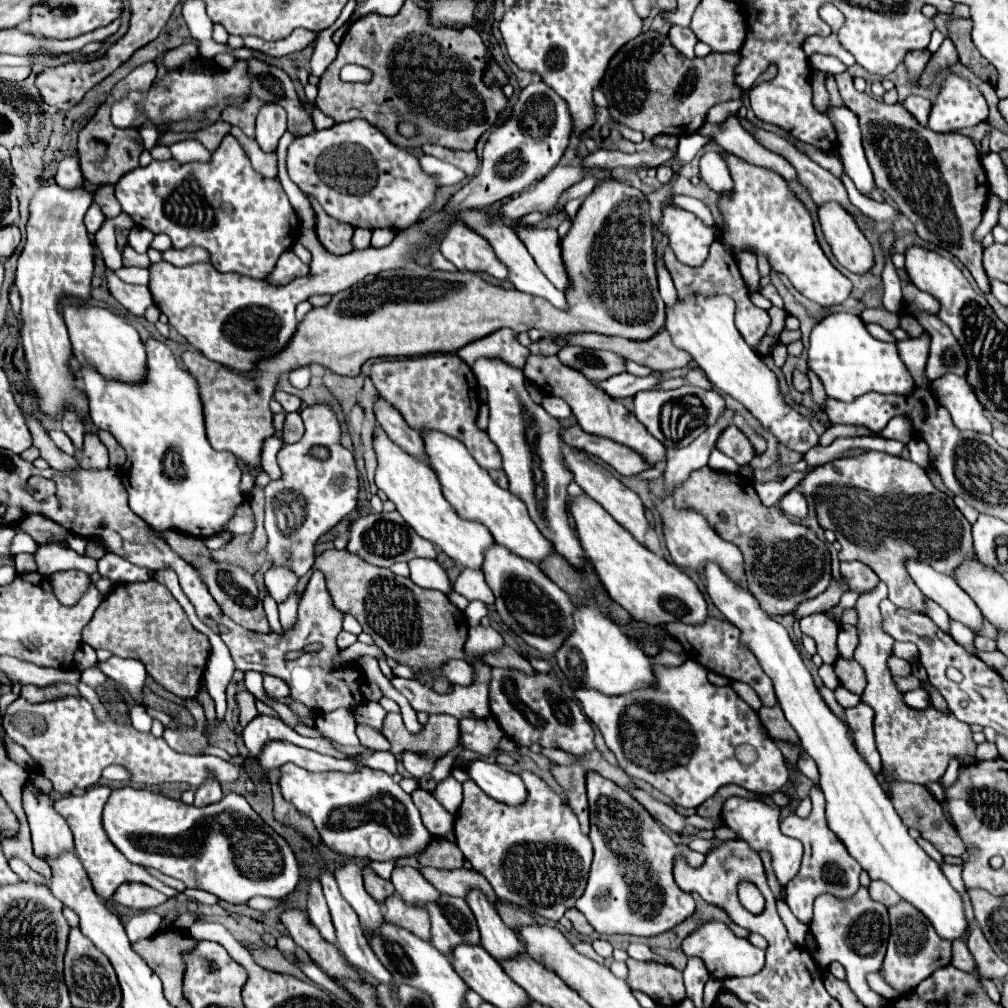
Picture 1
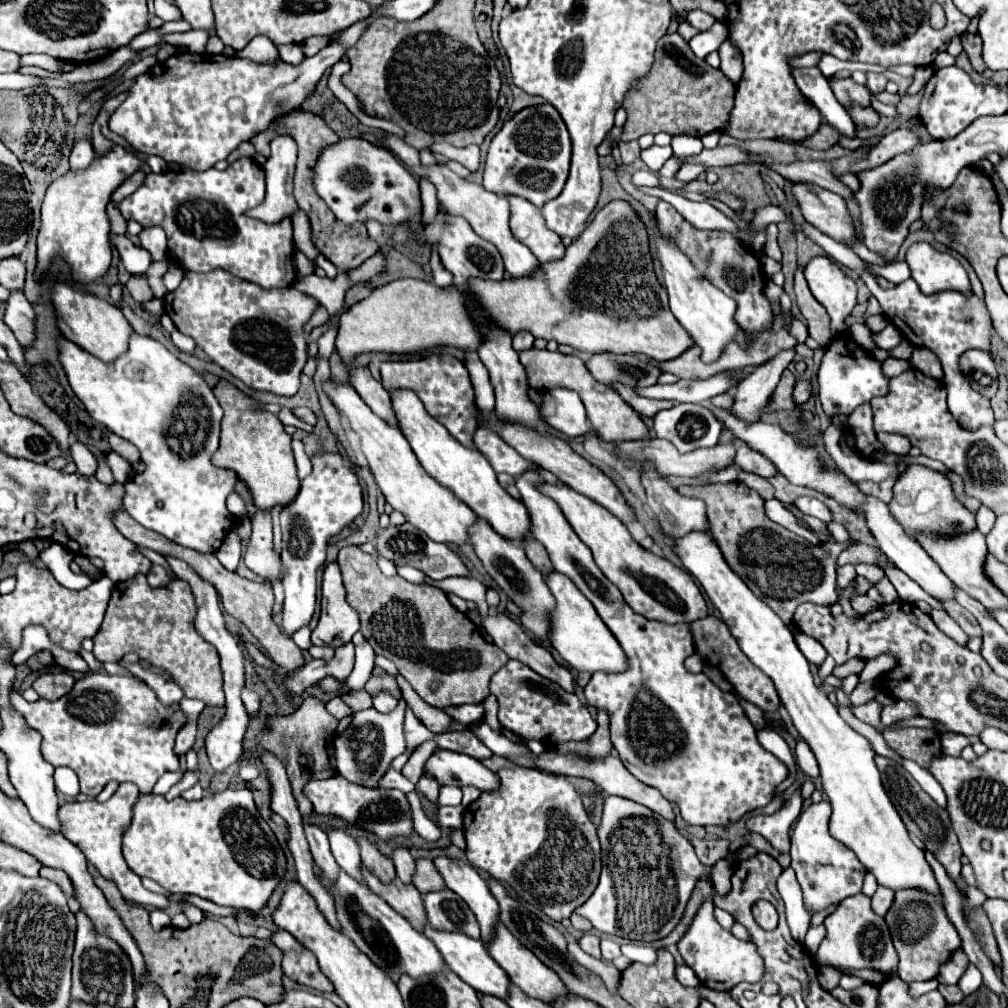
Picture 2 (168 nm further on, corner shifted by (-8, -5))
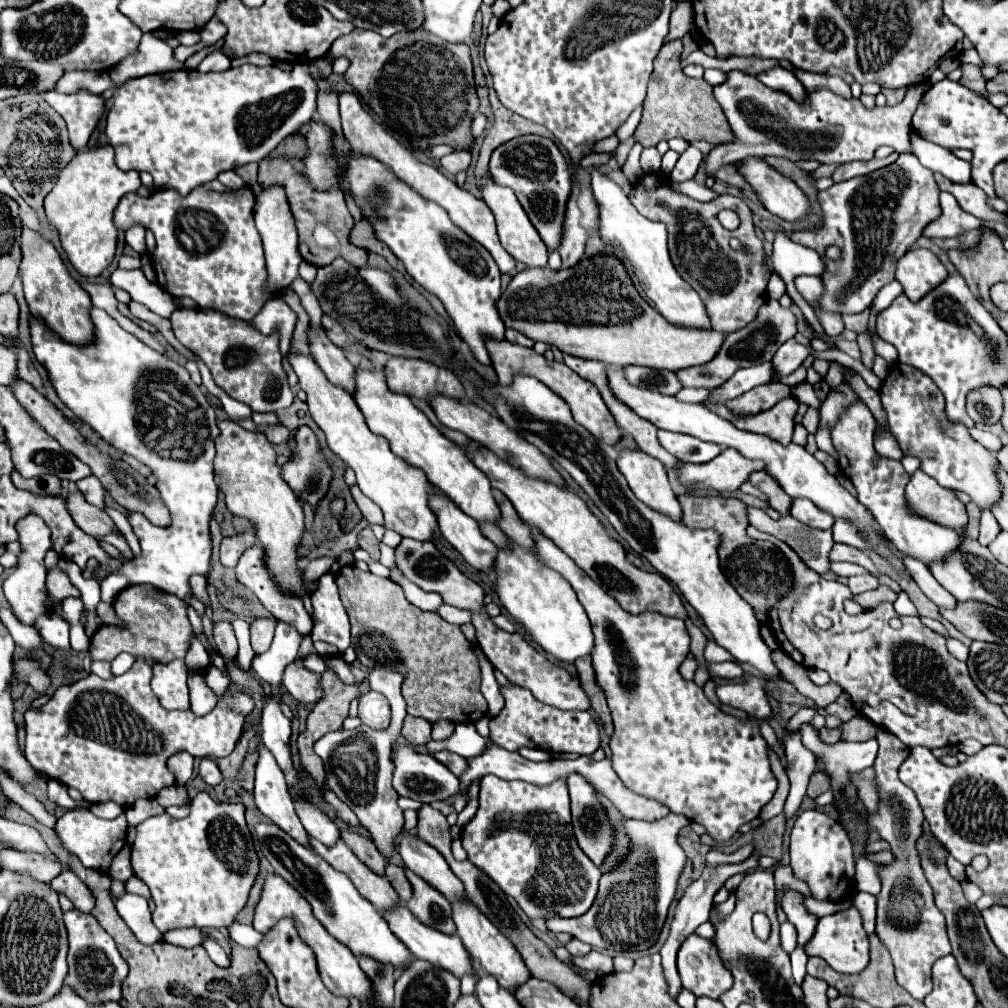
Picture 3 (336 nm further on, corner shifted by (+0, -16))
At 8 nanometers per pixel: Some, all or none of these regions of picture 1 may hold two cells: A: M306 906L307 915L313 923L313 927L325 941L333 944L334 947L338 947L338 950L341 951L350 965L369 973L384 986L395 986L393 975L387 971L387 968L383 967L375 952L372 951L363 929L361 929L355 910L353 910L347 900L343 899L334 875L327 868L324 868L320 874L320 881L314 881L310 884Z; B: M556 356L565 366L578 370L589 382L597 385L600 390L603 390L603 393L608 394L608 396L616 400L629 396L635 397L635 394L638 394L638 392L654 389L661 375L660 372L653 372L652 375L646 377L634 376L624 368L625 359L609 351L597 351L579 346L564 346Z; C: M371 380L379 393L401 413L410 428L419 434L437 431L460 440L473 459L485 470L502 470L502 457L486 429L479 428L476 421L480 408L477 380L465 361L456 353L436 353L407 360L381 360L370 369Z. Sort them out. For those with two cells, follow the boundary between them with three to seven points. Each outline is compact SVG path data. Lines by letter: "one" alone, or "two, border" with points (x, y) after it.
A: two, border (320, 881), (319, 886), (334, 925), (335, 942), (338, 946)
B: two, border (626, 371), (620, 371), (617, 374), (607, 376), (596, 384)
C: one

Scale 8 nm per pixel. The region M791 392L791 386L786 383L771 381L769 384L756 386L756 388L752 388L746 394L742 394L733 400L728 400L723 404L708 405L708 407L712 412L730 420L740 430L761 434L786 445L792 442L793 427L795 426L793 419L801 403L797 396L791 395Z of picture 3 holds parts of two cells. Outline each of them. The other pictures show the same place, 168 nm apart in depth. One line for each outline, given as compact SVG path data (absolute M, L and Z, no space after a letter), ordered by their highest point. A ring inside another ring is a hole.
M771 381L769 384L762 384L752 388L746 394L724 402L726 408L734 415L753 416L759 412L769 410L783 398L791 395L791 386L782 381Z
M788 395L787 398L779 400L773 408L753 414L753 416L734 415L724 403L708 405L708 407L712 412L730 420L740 430L761 434L786 445L792 442L793 427L795 426L793 419L799 410L800 403L797 396Z

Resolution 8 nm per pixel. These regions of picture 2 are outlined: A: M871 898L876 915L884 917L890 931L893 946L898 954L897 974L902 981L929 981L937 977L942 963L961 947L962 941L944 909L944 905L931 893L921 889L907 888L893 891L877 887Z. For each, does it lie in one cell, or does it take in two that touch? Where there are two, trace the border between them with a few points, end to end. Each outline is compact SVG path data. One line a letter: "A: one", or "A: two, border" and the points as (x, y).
A: two, border (895, 891), (892, 903), (884, 916)

